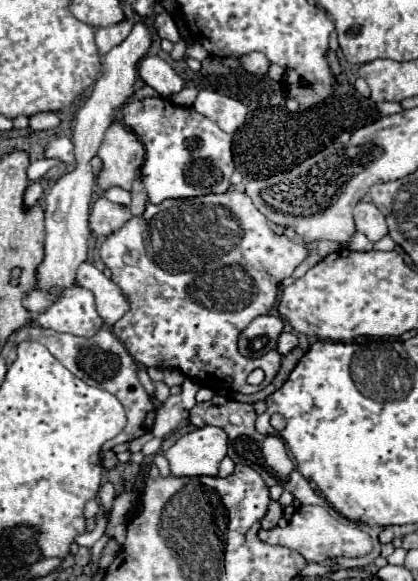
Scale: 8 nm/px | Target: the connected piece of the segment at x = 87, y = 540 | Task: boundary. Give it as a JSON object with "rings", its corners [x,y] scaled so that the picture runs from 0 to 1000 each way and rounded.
{"rings":[[[246,886],[237,892],[237,900],[222,914],[187,921],[177,933],[184,938],[218,943],[251,919],[254,904],[256,895],[251,886]]]}

